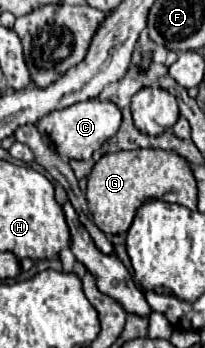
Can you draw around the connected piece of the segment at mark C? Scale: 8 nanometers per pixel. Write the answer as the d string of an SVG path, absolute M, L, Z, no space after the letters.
M87 100L73 104L69 108L51 112L49 116L37 122L39 134L49 136L49 140L55 146L55 152L65 160L89 160L93 152L119 130L119 126L121 126L119 108L113 102L101 102L101 100Z

